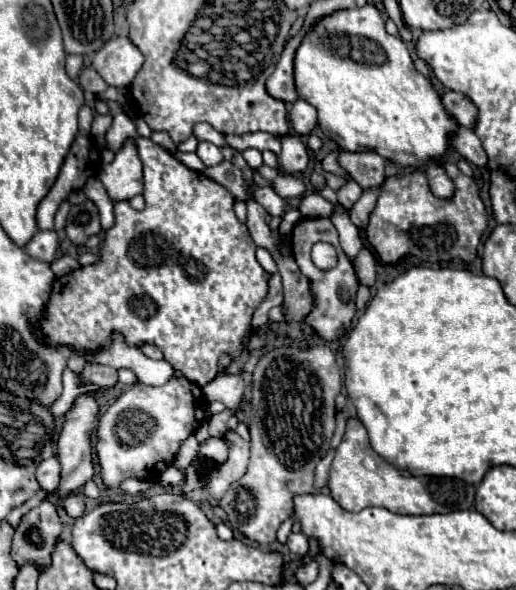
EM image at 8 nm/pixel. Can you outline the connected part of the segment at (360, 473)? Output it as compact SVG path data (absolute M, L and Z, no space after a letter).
M358 418L348 420L346 434L336 448L330 466L328 488L332 498L348 512L360 512L368 506L382 506L394 514L436 514L454 512L474 506L474 486L458 478L432 478L432 476L404 476L400 468L386 462L370 446L364 424Z

